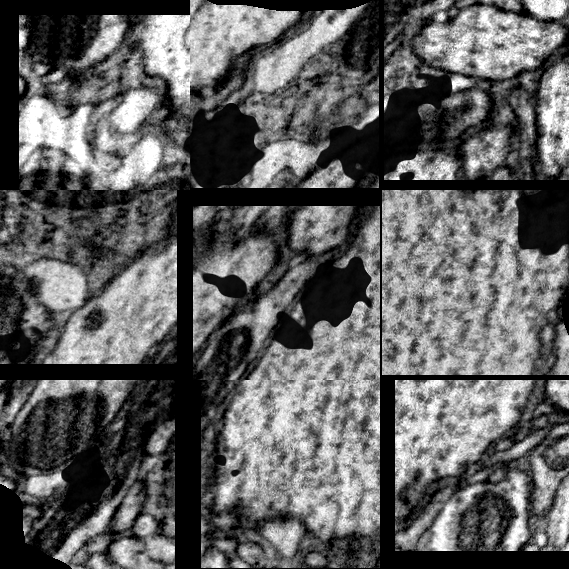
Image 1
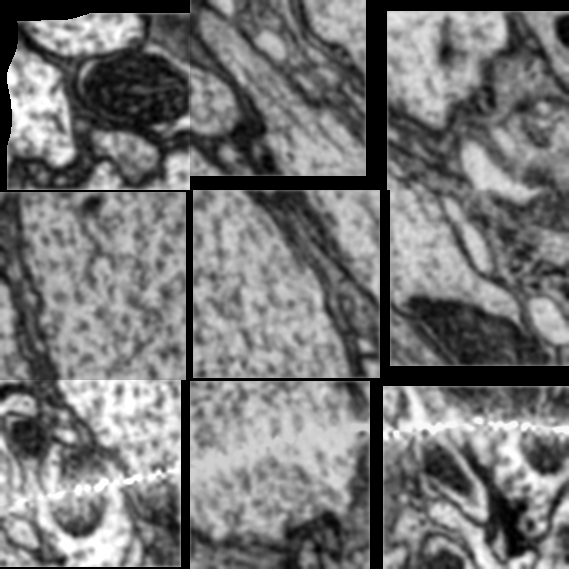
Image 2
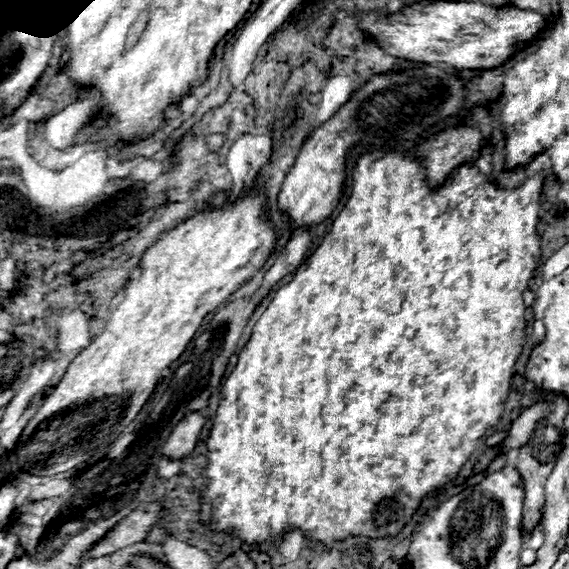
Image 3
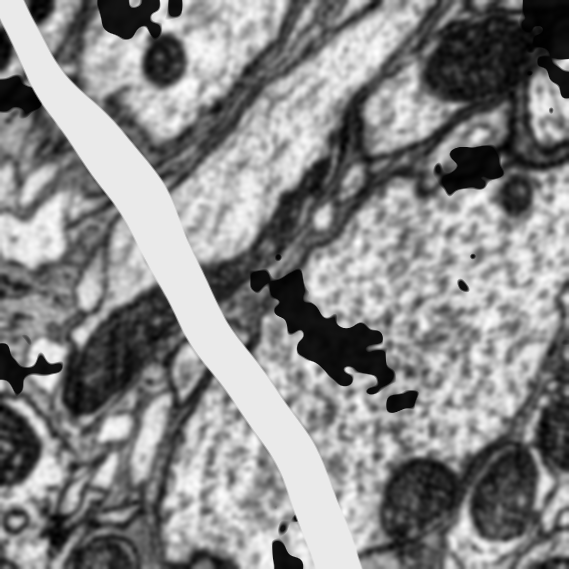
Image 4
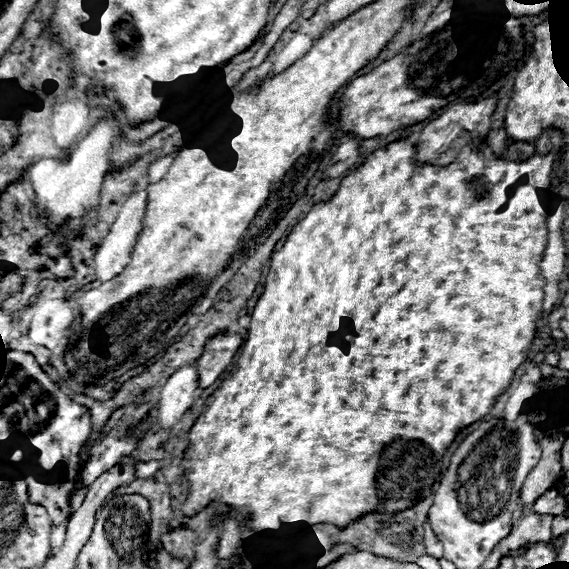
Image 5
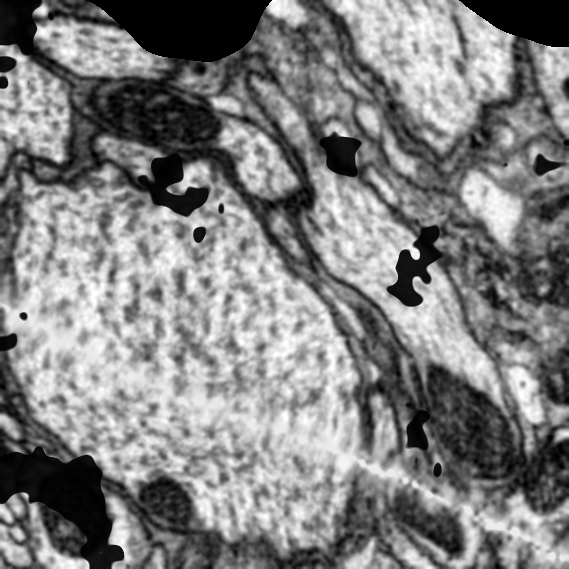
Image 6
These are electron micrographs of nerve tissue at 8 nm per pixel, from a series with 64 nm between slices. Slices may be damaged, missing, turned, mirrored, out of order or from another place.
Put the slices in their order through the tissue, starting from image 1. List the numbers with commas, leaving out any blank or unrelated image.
1, 3, 6, 2, 5, 4

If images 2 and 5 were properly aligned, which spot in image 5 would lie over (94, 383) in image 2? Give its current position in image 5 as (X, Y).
(487, 344)

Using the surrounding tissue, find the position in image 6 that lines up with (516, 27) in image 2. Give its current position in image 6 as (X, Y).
(529, 93)

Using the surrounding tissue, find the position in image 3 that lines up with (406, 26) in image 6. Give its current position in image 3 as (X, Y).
(169, 39)

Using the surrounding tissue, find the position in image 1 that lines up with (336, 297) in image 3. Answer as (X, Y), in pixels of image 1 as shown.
(357, 315)

